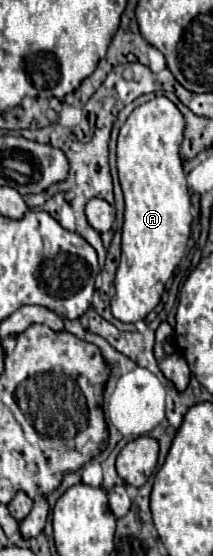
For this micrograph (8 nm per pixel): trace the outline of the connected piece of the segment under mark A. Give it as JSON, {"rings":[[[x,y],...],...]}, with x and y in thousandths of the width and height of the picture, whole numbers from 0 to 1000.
{"rings":[[[723,174],[638,192],[559,236],[545,291],[592,376],[526,567],[573,581],[676,574],[751,545],[779,505],[864,462],[864,444],[892,426],[901,369],[845,286],[854,239],[864,210],[779,174]]]}

